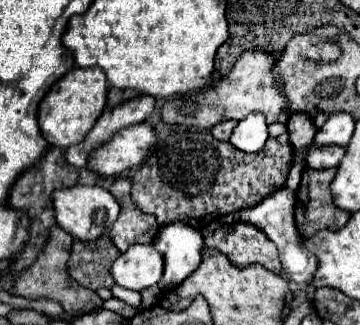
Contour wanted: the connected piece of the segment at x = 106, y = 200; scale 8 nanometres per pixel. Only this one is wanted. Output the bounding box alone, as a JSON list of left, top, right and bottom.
[51,185,119,241]

